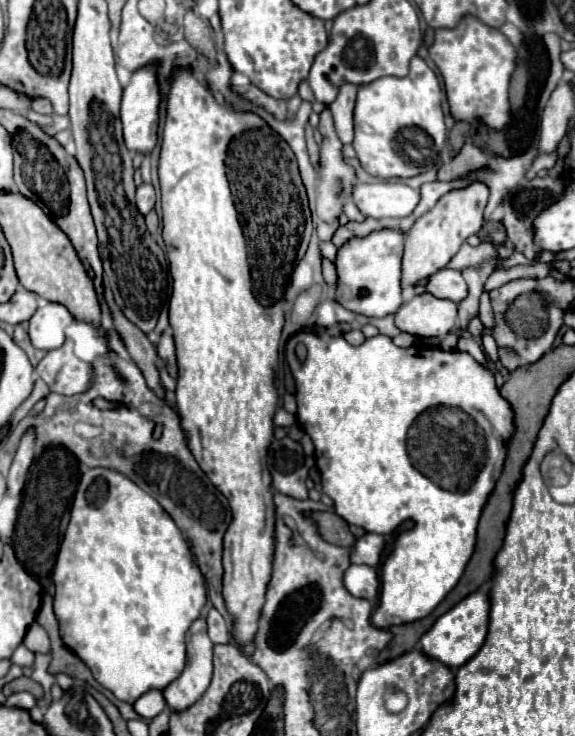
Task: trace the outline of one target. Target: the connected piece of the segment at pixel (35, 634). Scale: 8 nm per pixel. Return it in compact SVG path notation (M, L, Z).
M33 623L23 639L23 645L33 651L33 653L51 653L51 643L49 643L49 635L47 631L39 625L39 623Z

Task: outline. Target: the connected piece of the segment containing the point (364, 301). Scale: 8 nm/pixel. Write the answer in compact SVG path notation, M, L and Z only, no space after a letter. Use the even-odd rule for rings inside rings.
M385 227L371 233L365 239L351 239L337 253L337 301L353 311L367 317L385 317L395 313L401 303L401 257L403 257L403 235L397 229Z

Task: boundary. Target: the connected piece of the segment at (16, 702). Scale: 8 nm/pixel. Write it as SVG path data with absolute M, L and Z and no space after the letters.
M19 691L19 693L13 693L13 695L9 695L5 705L9 705L9 707L33 709L33 707L35 707L35 703L37 703L37 701L35 701L35 697L33 697L31 693L27 693L27 691Z

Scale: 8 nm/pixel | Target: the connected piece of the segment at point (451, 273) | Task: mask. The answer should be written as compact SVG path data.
M445 267L427 279L427 291L439 299L451 299L459 303L467 295L467 285L459 271Z

